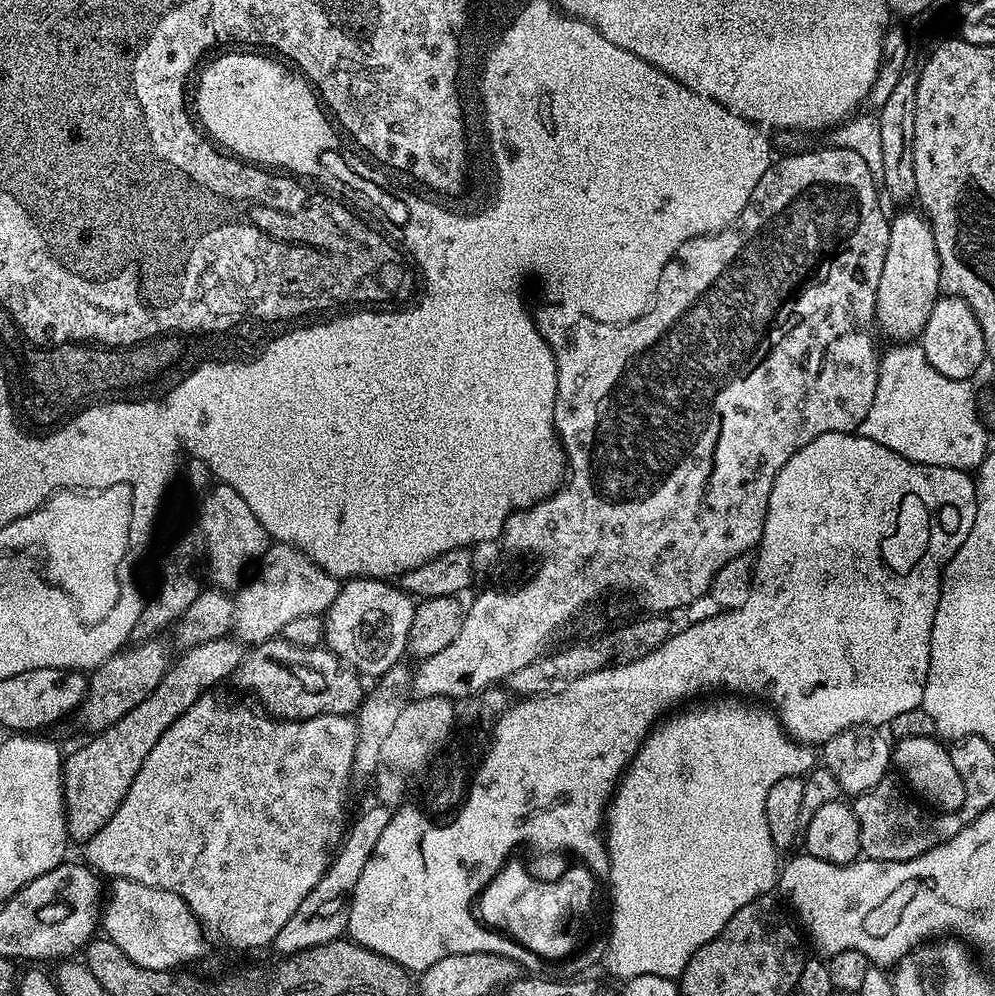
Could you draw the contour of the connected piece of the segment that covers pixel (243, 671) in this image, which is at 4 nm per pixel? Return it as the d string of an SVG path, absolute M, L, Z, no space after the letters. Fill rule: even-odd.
M283 638L265 640L247 651L230 680L238 687L253 692L260 699L259 707L278 720L352 716L366 695L365 681L356 669L348 667L327 647L299 648Z

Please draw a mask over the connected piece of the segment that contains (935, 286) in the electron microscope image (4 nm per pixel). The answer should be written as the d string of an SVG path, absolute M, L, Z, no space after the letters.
M908 210L897 211L900 213L898 213L896 217L894 215L891 217L891 220L890 220L890 223L888 226L888 229L890 230L890 242L884 248L886 250L886 258L882 262L882 278L878 282L878 294L876 295L876 319L874 321L875 327L878 329L878 332L879 332L879 327L880 327L881 334L884 336L889 336L889 338L892 339L892 340L890 340L892 342L912 342L912 341L915 341L917 339L917 337L919 337L921 335L921 333L923 333L924 327L926 326L926 318L930 318L930 310L934 310L934 302L936 300L939 300L941 295L942 295L942 289L940 286L940 259L938 258L938 246L934 246L934 234L932 233L932 227L930 227L930 225L927 222L927 219L925 219L925 217L923 215L921 215L921 213L919 211L916 211L917 213L916 212L904 212L904 211L908 211Z

